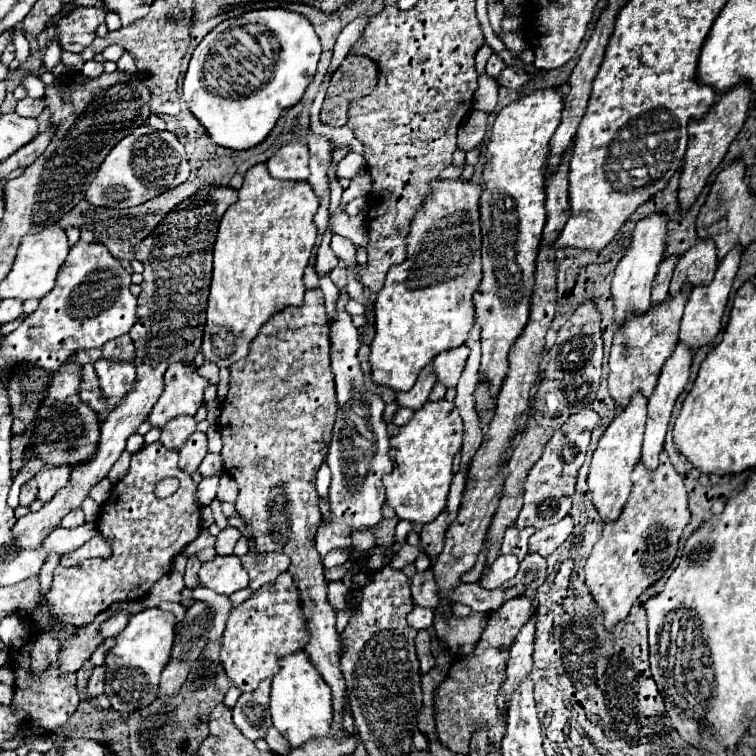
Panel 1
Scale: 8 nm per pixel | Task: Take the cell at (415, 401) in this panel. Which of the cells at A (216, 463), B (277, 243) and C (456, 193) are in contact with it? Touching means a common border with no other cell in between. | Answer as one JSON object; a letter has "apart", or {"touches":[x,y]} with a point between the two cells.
{"A":"apart","B":"apart","C":{"touches":[414,381]}}

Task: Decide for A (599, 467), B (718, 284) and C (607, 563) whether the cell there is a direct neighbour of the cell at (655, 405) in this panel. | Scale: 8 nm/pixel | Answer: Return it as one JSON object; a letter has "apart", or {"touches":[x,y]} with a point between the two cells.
{"A":{"touches":[644,428]},"B":{"touches":[686,344]},"C":{"touches":[656,465]}}

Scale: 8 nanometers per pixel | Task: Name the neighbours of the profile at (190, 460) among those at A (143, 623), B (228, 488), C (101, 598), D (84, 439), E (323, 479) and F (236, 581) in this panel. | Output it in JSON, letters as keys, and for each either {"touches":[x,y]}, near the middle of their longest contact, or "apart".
{"A":"apart","B":"apart","C":{"touches":[179,466]},"D":"apart","E":"apart","F":"apart"}

